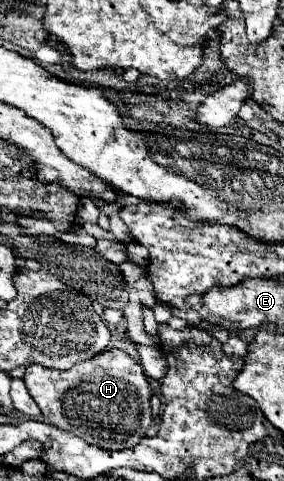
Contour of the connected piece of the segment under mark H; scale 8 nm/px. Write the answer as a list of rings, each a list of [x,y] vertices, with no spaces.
[[[120,349],[98,353],[68,371],[46,369],[34,363],[26,367],[22,381],[44,413],[44,423],[70,431],[86,443],[104,449],[128,449],[138,445],[152,423],[152,385],[148,383],[142,365]]]

